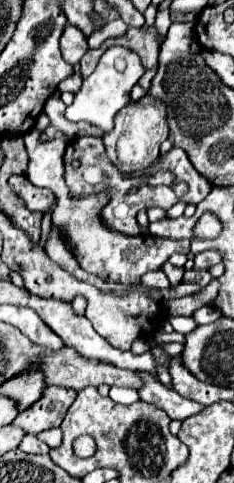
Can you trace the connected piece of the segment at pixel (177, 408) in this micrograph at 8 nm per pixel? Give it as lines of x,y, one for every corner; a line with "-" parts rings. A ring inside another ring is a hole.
137,371
137,375
143,381
143,385
139,387
139,399
145,401
145,403
161,407
171,419
181,419
183,421
189,415
195,415
203,409
195,401
189,401
189,399
181,397
179,393
175,393
173,389
165,387
155,375
145,373
145,371

